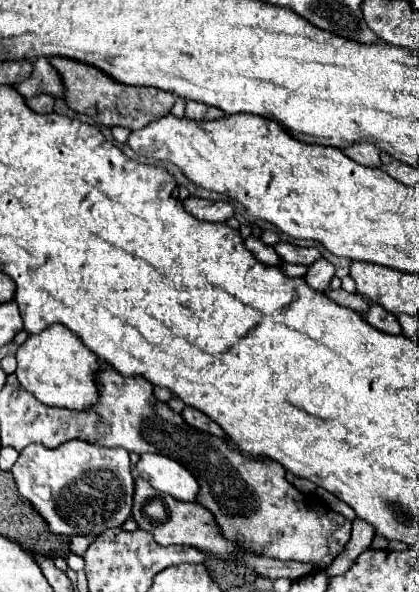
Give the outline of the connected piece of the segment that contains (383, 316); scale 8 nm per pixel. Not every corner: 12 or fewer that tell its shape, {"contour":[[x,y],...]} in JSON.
{"contour":[[372,305],[366,321],[390,335],[400,335],[396,315]]}

